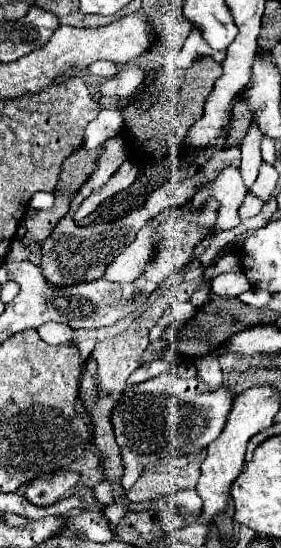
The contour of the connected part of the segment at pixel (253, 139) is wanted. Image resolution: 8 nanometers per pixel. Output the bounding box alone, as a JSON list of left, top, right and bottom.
[239,118,262,188]

